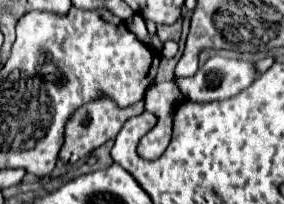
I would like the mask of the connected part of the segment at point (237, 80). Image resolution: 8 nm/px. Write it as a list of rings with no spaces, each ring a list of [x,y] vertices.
[[[213,56],[191,78],[173,78],[187,102],[217,102],[231,98],[257,78],[255,66],[243,60]]]

